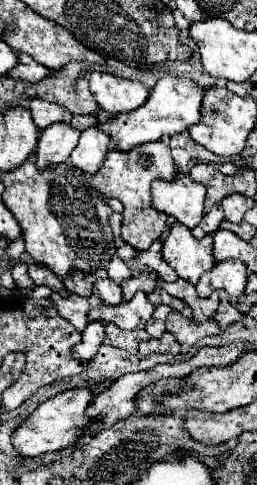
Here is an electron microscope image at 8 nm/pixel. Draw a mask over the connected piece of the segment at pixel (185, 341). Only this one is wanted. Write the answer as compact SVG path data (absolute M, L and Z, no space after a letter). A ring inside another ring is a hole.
M172 310L166 318L166 330L172 332L176 336L176 340L182 346L182 354L186 354L198 340L202 340L204 336L212 336L212 334L220 334L220 326L214 318L198 324L192 318L182 316L180 312Z

